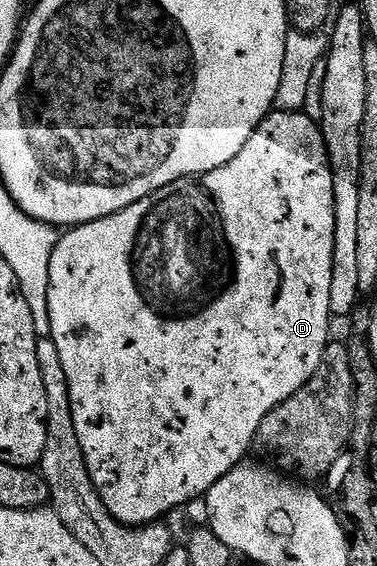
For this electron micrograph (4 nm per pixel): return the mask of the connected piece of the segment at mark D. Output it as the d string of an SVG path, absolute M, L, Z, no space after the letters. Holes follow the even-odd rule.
M274 110L265 116L257 131L251 133L251 141L239 149L236 159L229 164L233 171L220 167L219 173L215 173L217 199L213 199L213 207L201 215L201 231L134 231L147 210L142 201L114 215L72 228L68 232L69 239L58 238L51 253L47 289L47 309L51 317L48 338L55 341L55 349L59 349L59 358L63 361L63 373L69 375L69 400L71 417L75 417L75 433L79 433L79 445L83 449L89 476L103 505L107 505L111 517L129 527L144 527L147 523L164 520L164 515L171 514L176 507L177 510L184 509L193 499L205 497L229 470L235 469L250 454L248 451L254 446L263 417L307 385L311 373L319 369L319 361L331 341L329 319L331 269L335 253L335 185L319 123L301 111ZM225 221L235 231L235 243L241 243L241 260L237 260L237 247L233 247L233 239L229 239L229 227L225 227ZM229 247L233 247L233 283L209 283L209 275L217 275L221 259L229 259L229 255L225 255ZM237 275L241 275L241 291L235 291L233 299L225 301L225 313L217 319L213 319L213 315L205 315L205 311L213 311L213 307L217 307L217 303L221 303L221 299L237 287Z

